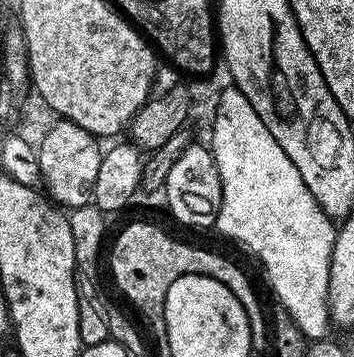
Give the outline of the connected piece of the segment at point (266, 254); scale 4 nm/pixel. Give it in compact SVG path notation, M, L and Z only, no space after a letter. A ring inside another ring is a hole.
M235 86L226 88L226 92L220 94L210 137L212 137L210 149L217 164L218 174L221 176L222 188L221 208L217 214L215 229L220 229L226 237L233 238L236 242L245 242L256 253L256 258L264 265L264 270L268 273L268 282L272 285L273 292L276 293L277 299L275 301L279 305L285 306L290 312L294 324L298 324L298 328L302 328L305 338L309 340L327 339L330 334L328 329L333 329L334 326L332 315L328 312L328 285L330 284L330 260L336 243L337 223L329 218L328 213L318 204L318 200L314 200L314 196L310 196L310 188L306 188L306 180L302 180L298 168L294 168L294 164L290 164L290 156L286 156L286 152L282 152L282 144L278 144L278 140L274 140L274 136L270 136L270 128L266 128L266 124L262 124L262 119L258 117L258 112L254 112L250 100L246 100L246 96L242 96L242 92L237 90Z

